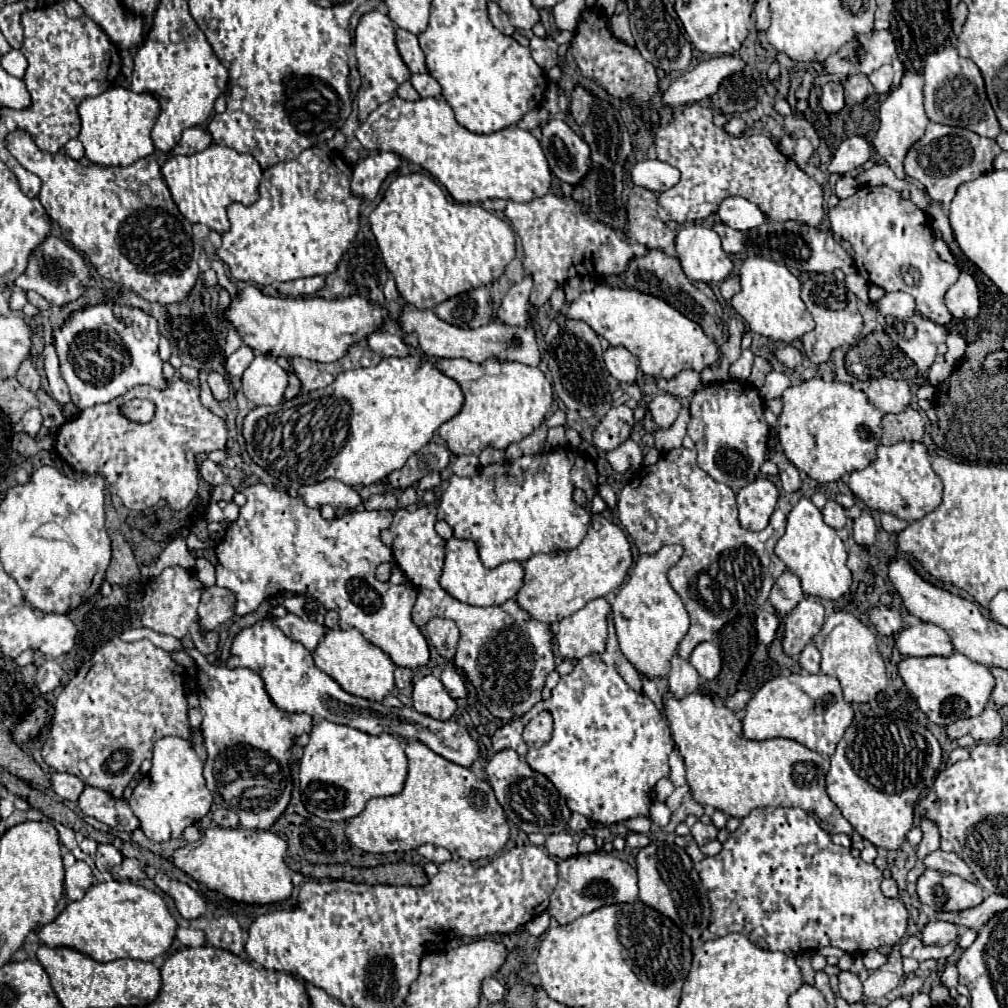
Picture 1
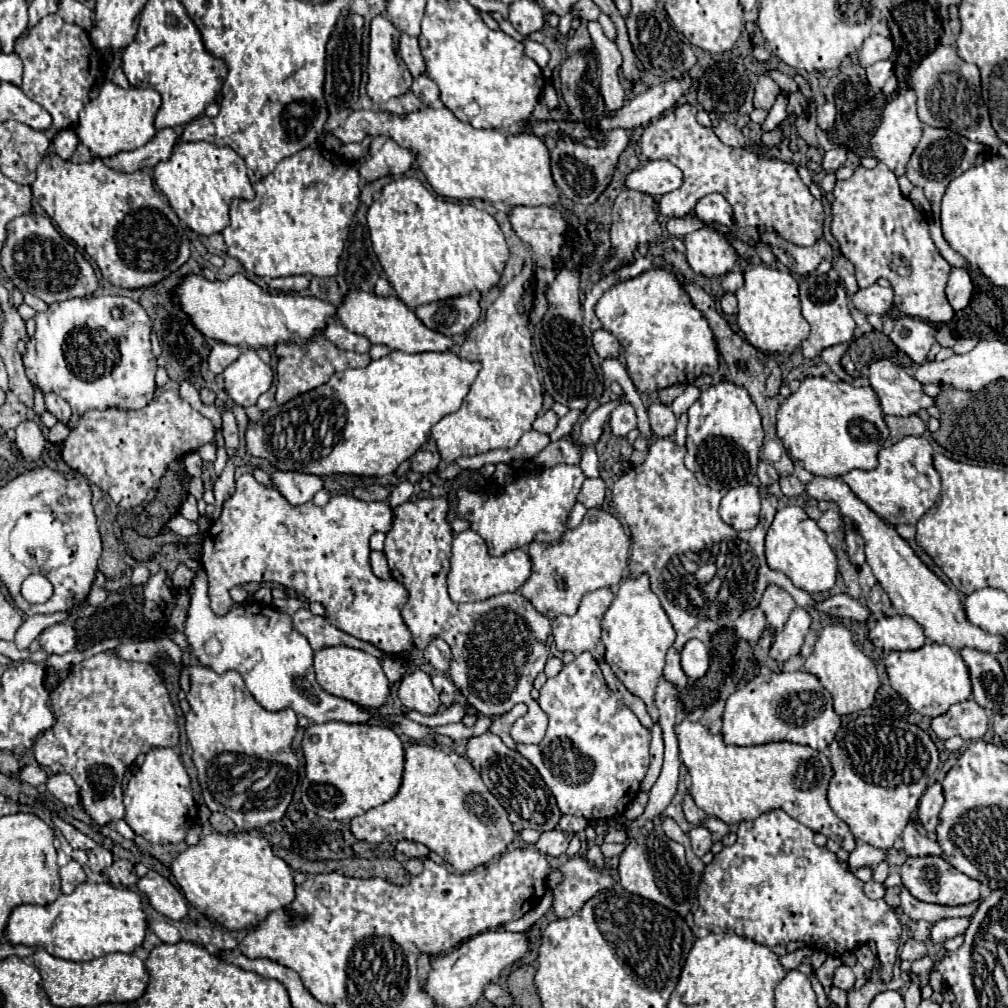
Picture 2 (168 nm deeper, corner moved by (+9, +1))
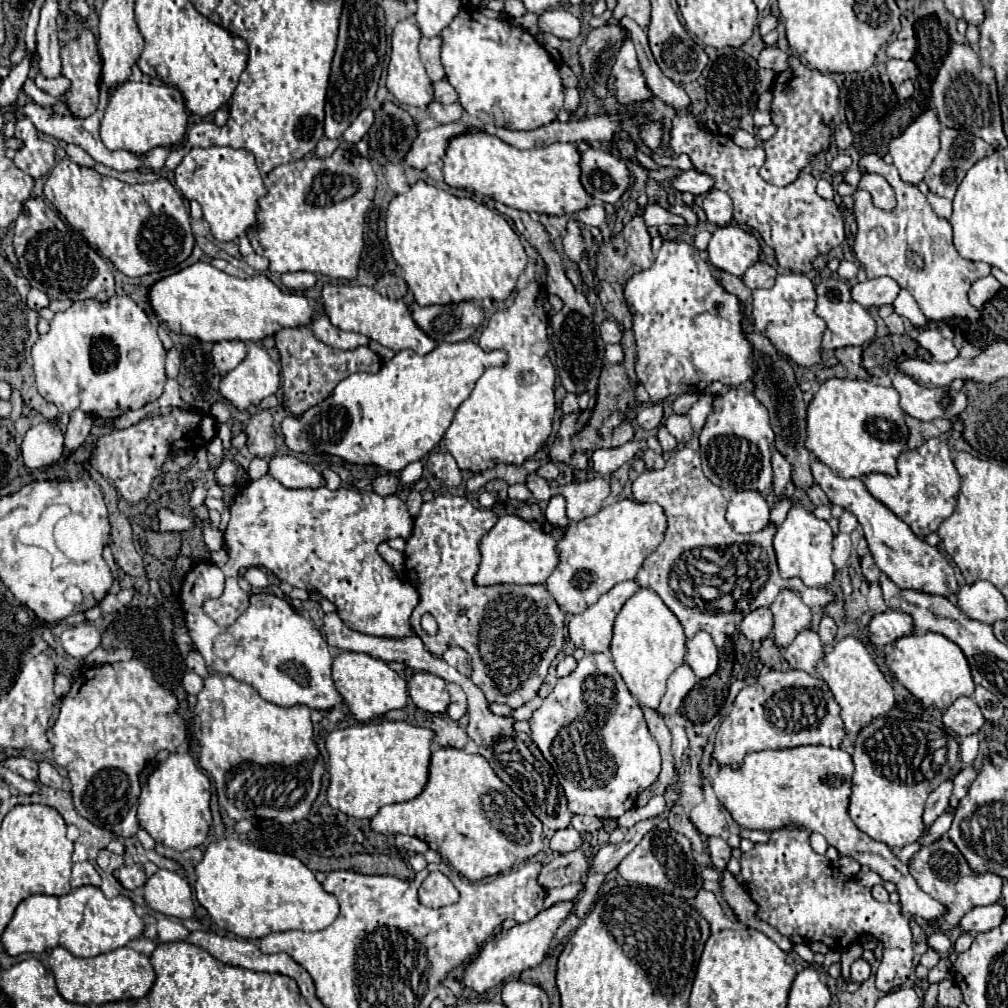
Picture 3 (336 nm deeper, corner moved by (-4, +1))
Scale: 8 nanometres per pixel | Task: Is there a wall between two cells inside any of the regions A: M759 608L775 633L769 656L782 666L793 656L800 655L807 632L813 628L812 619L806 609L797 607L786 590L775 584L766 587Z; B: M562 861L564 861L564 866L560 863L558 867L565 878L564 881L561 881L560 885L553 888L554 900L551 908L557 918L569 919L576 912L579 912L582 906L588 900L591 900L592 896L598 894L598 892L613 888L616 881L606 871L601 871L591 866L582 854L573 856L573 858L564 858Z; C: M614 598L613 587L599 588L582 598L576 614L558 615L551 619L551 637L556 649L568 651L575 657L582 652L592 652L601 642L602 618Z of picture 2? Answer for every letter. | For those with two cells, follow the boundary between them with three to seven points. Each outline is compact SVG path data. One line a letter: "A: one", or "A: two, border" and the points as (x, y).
A: two, border (796, 606), (789, 614), (783, 627), (779, 631), (774, 632)
B: one
C: one

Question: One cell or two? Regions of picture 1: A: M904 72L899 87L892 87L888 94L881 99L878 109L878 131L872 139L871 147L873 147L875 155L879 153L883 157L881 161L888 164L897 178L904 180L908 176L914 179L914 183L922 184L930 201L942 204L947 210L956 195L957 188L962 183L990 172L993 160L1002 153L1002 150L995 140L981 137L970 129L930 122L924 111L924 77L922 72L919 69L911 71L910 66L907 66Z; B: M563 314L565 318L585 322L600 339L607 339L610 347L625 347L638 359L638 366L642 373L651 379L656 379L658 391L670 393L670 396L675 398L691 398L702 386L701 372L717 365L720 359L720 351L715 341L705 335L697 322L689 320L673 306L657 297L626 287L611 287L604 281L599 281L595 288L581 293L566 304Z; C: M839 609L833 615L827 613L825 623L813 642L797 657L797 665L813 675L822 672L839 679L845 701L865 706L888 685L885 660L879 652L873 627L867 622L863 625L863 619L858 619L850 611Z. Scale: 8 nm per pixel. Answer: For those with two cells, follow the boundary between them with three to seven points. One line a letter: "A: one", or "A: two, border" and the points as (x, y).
A: two, border (930, 122), (903, 158), (902, 164), (906, 175)
B: two, border (699, 374), (695, 370), (684, 368), (670, 378), (659, 375), (654, 378)
C: two, border (813, 642), (820, 654), (819, 666), (821, 671)

